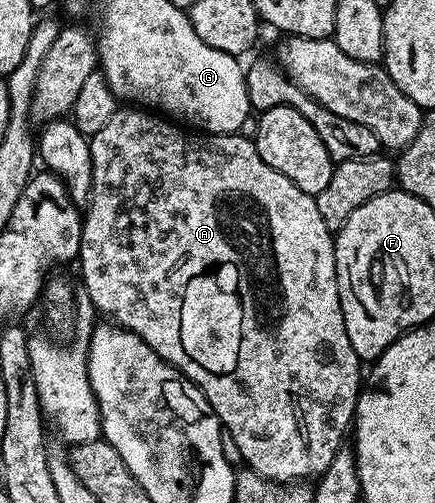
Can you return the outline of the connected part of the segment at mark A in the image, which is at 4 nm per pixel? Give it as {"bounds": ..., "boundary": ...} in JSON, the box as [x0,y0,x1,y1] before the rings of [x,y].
{"bounds":[79,107,363,483],"boundary":[[[125,107],[113,113],[103,131],[89,137],[89,150],[91,195],[81,223],[79,266],[90,303],[105,316],[102,318],[146,341],[168,365],[196,383],[223,429],[235,439],[248,468],[282,483],[305,483],[320,478],[327,467],[331,467],[331,459],[335,459],[337,450],[342,448],[344,441],[341,440],[344,437],[346,440],[350,432],[357,411],[357,397],[363,388],[363,362],[355,355],[351,339],[347,339],[335,271],[335,237],[327,223],[323,223],[323,215],[319,215],[316,196],[299,191],[287,175],[263,163],[250,138],[223,133],[190,135],[180,124],[141,107]]]}

